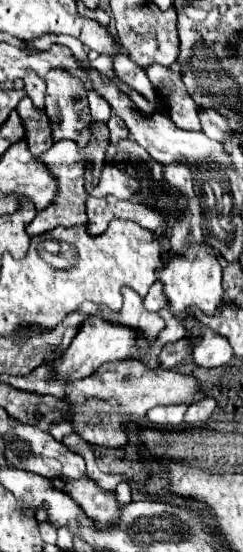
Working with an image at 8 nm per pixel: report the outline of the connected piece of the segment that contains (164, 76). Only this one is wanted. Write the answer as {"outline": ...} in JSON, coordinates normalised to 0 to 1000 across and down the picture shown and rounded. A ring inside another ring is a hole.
{"outline":[[[671,118],[605,121],[605,136],[630,147],[630,158],[663,168],[663,176],[679,176],[679,187],[695,190],[695,205],[712,205],[704,219],[745,234],[827,237],[811,190],[770,168],[745,136],[720,125]]]}

